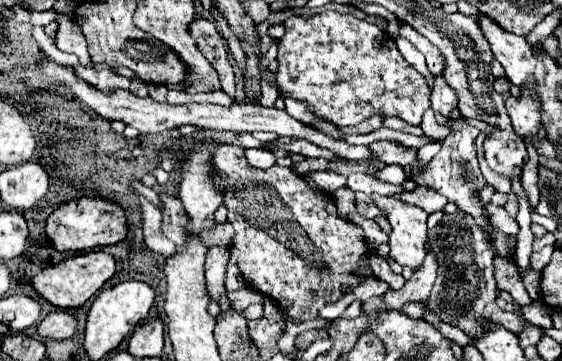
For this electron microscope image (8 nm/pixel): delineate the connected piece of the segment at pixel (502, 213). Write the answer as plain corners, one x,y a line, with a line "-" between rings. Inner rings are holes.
488,202
486,208
488,208
488,212
492,216
492,224
496,228
500,228
506,234
518,234
518,222
514,218
510,218
502,206
494,206
492,202

